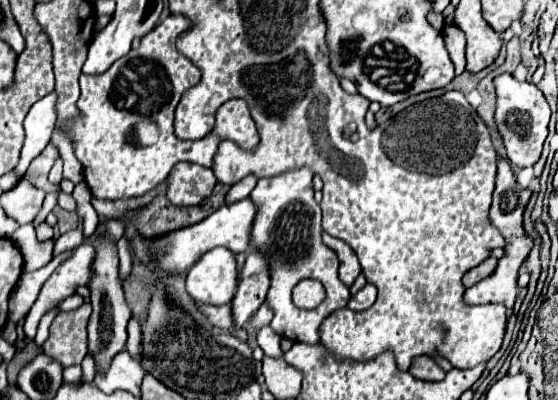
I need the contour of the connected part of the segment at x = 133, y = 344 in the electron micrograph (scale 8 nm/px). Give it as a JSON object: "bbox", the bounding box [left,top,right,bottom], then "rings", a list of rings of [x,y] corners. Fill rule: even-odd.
{"bbox":[126,318,142,362],"rings":[[[130,318],[130,322],[128,322],[126,350],[132,354],[134,360],[142,362],[142,330],[140,330],[140,324],[136,318]]]}

